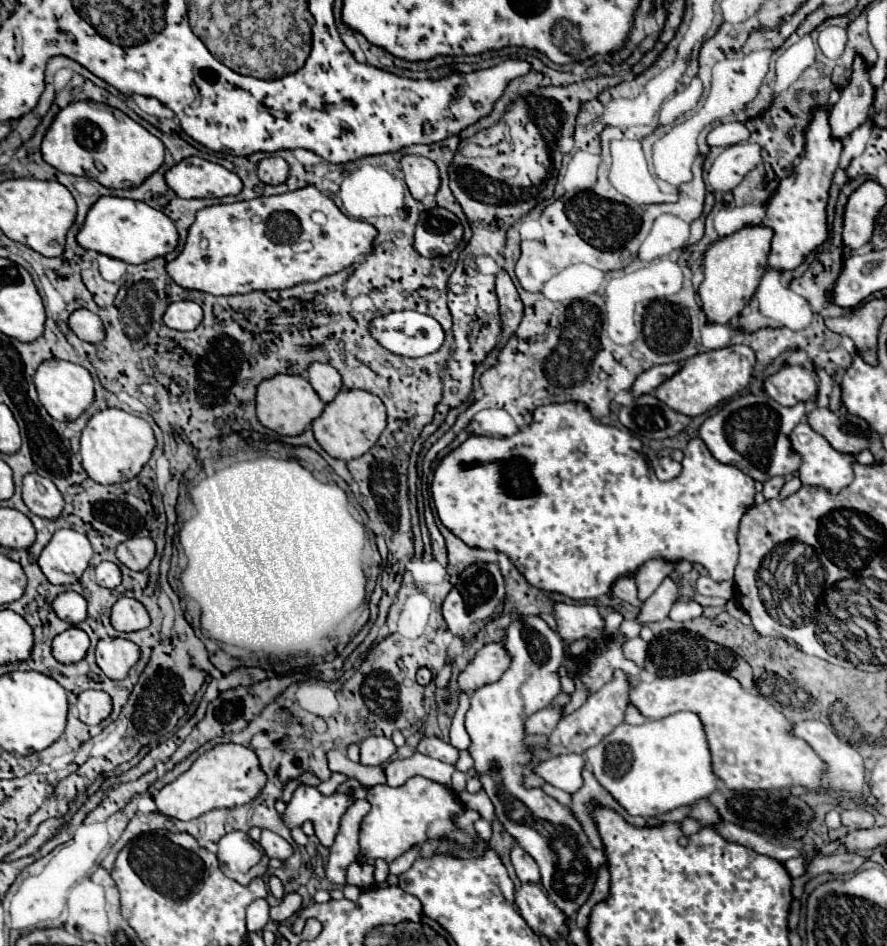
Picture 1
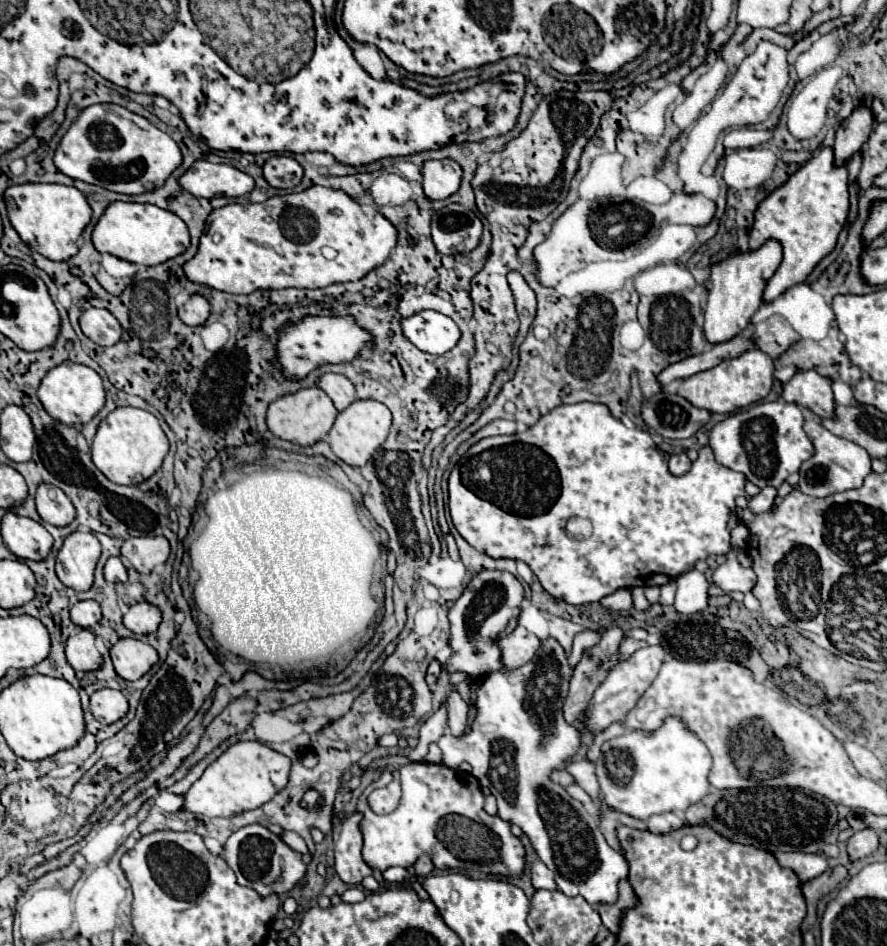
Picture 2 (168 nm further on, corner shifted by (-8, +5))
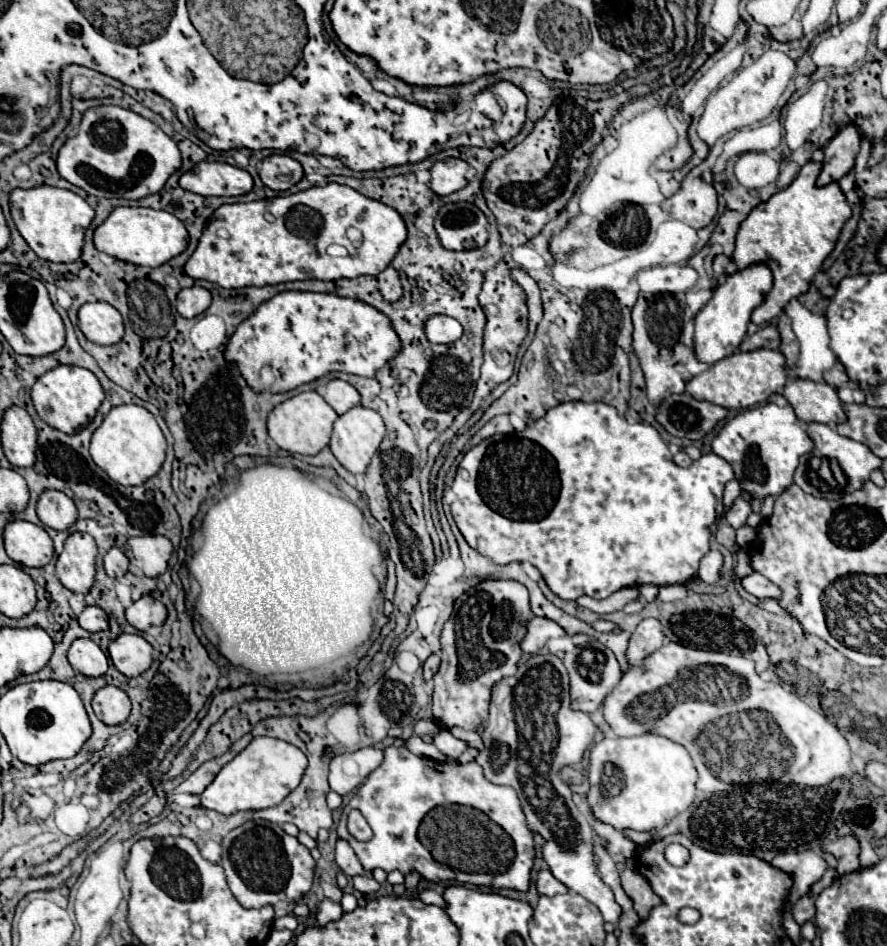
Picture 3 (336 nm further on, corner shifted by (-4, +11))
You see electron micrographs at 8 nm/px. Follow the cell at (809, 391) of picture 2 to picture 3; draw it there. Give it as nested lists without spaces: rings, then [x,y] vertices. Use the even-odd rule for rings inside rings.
[[[795,378],[785,386],[783,396],[793,406],[795,416],[809,424],[841,424],[845,422],[843,402],[837,396],[837,390],[825,382],[813,382]]]

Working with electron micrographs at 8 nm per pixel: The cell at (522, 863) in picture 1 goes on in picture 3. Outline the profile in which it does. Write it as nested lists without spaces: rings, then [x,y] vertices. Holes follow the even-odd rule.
[[[541,870],[537,876],[537,890],[543,896],[555,896],[555,894],[565,894],[569,888],[561,884],[549,870]]]

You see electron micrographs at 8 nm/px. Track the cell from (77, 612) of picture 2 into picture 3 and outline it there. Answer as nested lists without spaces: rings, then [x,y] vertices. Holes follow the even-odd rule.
[[[87,606],[81,614],[79,614],[79,626],[87,632],[101,632],[101,630],[109,630],[109,620],[105,616],[105,612],[97,606]]]

